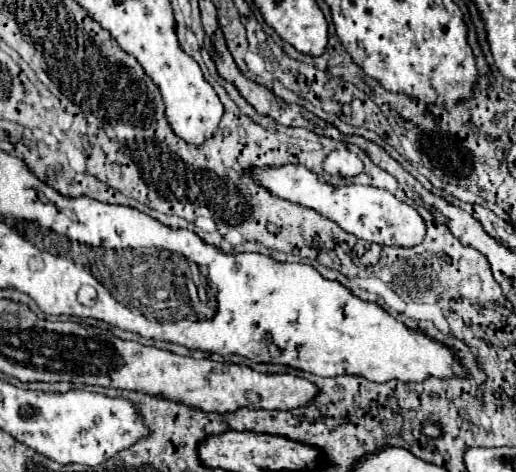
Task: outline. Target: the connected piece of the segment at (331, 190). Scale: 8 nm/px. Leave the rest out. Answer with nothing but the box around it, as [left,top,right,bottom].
[254,165,426,247]

